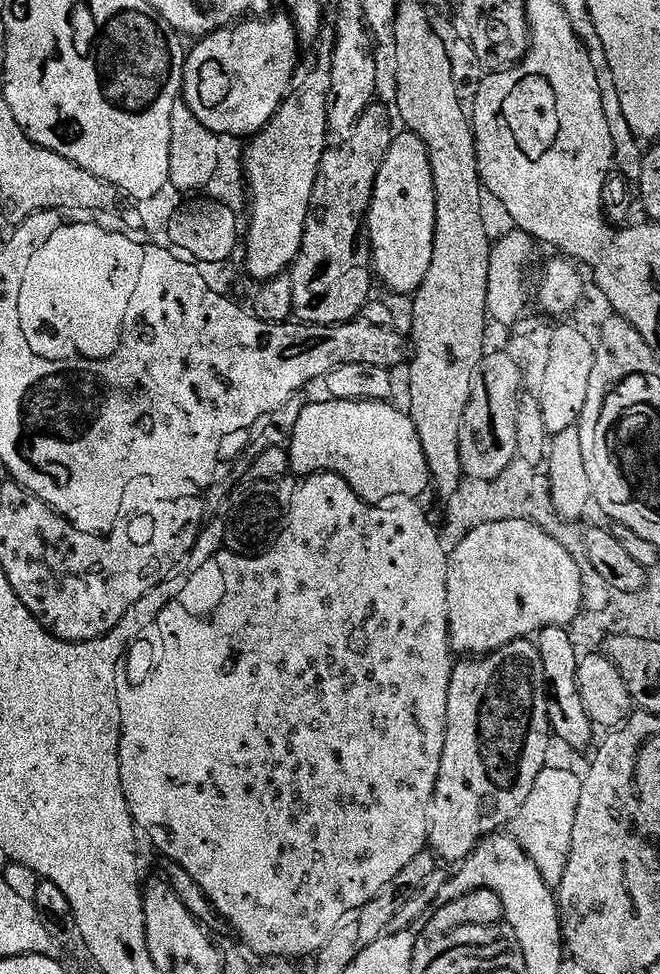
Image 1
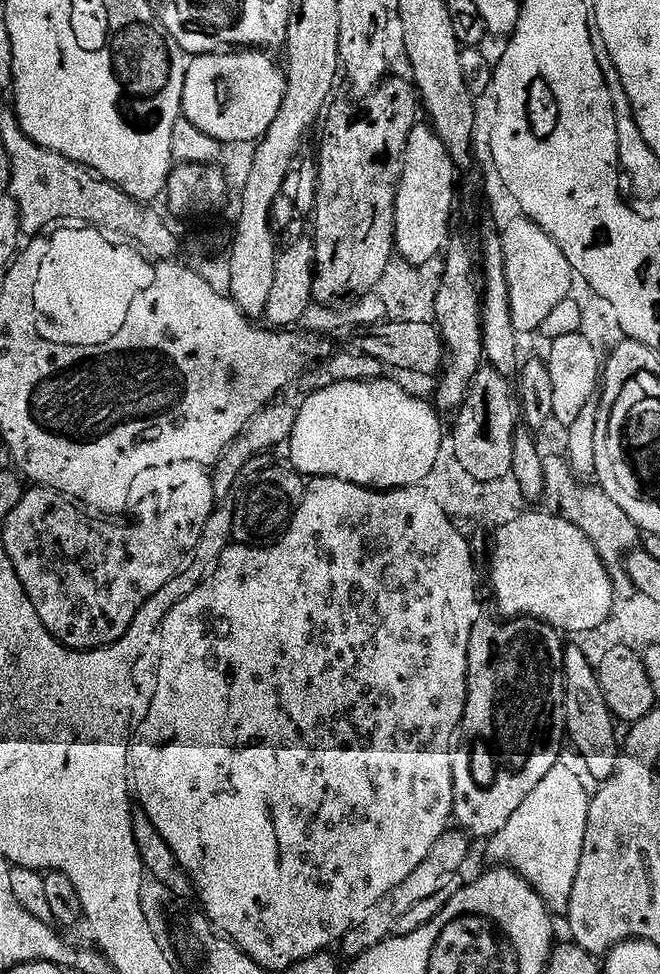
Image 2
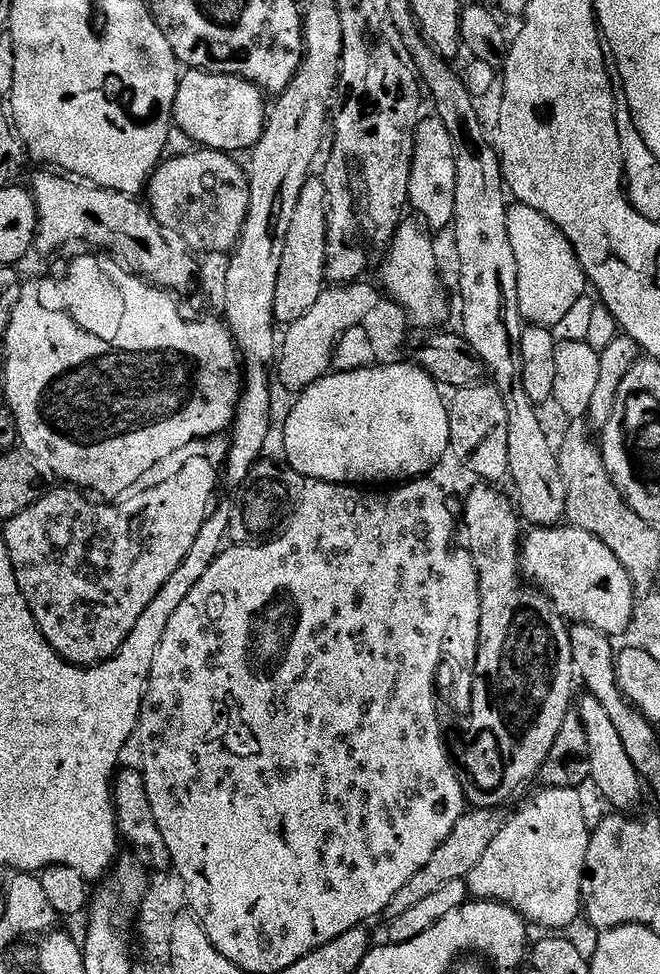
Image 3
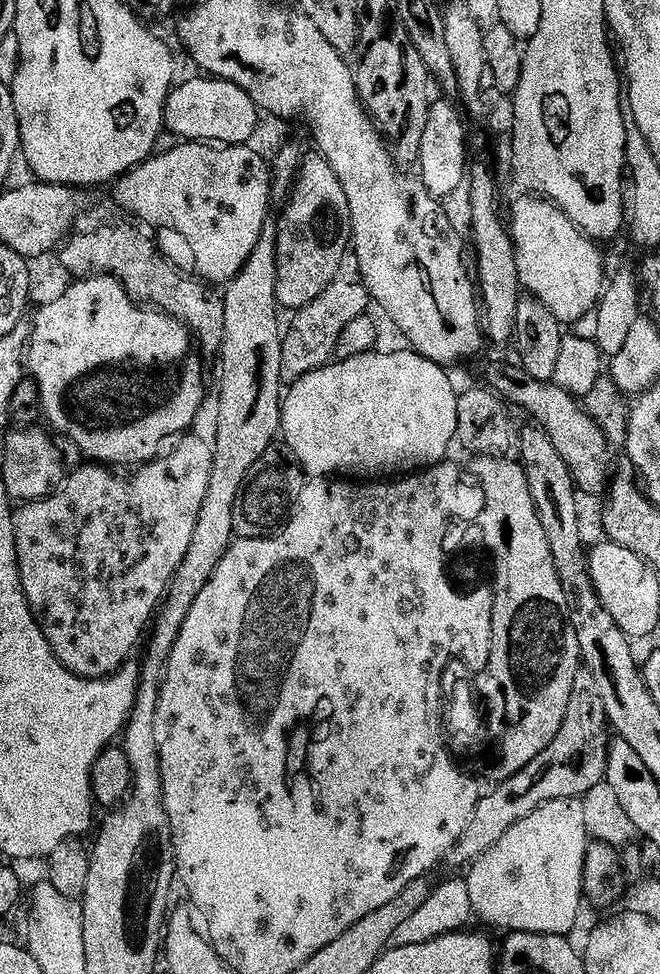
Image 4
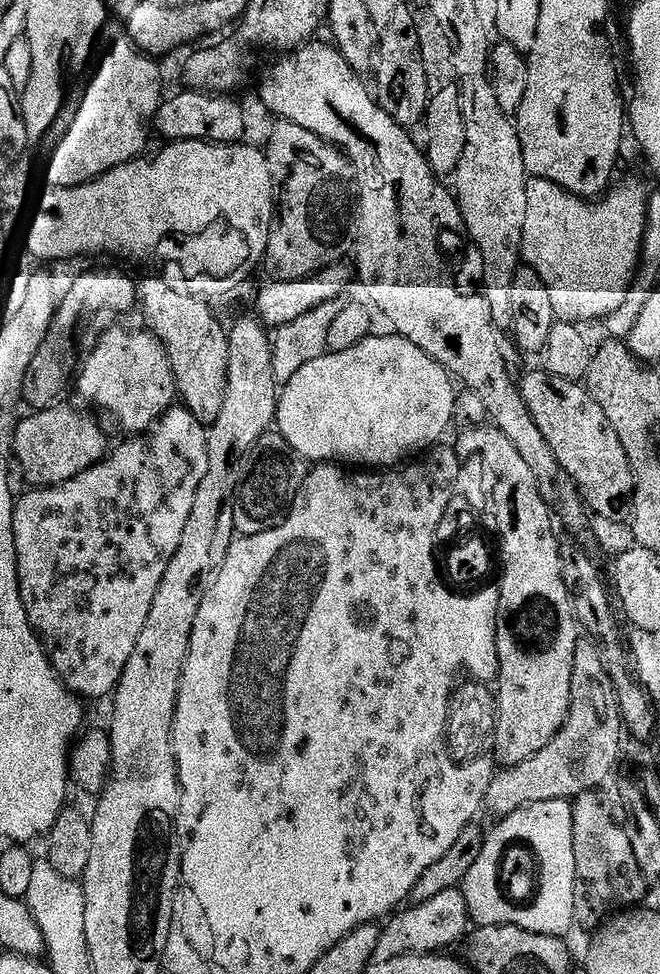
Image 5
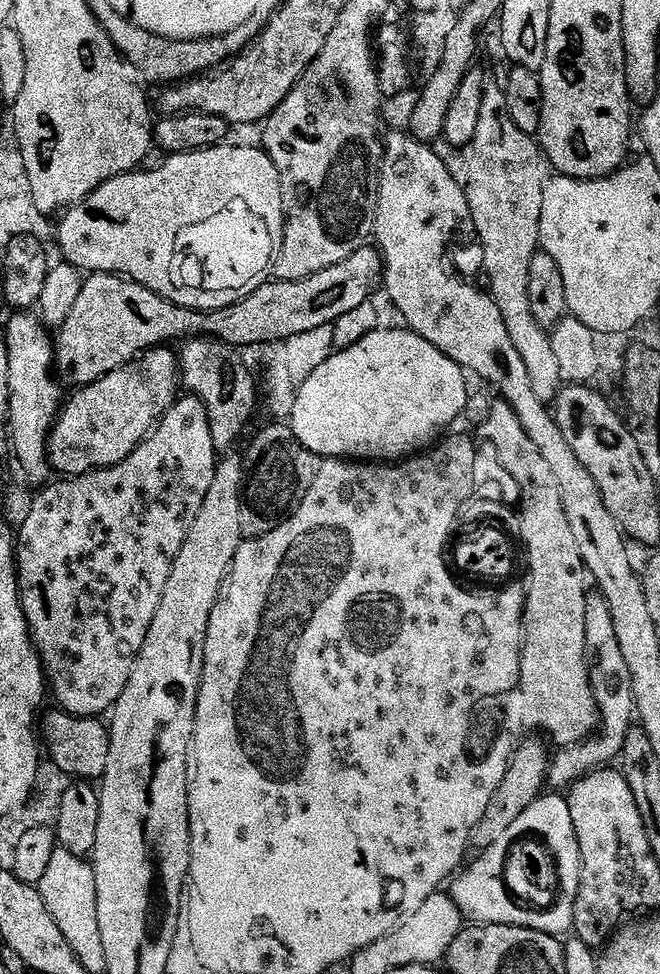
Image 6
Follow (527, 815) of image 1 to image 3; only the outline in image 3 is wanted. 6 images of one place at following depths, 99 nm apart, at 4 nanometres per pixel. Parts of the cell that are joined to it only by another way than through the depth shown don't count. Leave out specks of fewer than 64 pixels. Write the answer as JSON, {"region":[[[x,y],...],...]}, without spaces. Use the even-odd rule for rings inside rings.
{"region":[[[541,789],[525,808],[505,819],[498,838],[490,842],[478,866],[470,870],[466,883],[475,899],[509,904],[529,925],[568,928],[582,916],[580,887],[590,827],[583,817],[577,789]]]}

